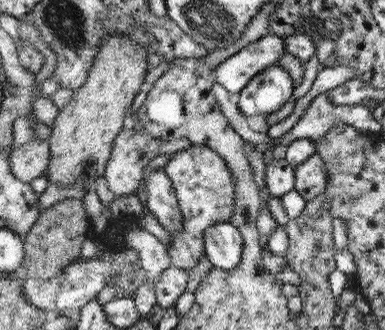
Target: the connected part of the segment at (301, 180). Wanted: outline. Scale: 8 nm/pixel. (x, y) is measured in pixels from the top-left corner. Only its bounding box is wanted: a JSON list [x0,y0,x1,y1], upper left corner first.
[294,154,327,202]

